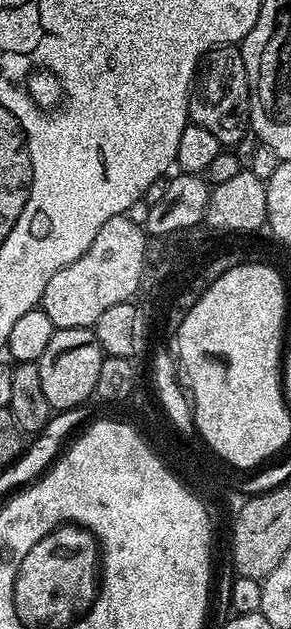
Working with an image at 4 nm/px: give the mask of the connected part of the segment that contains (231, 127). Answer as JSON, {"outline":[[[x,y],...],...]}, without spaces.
{"outline":[[[221,45],[204,56],[188,96],[189,120],[210,129],[222,145],[240,143],[250,131],[248,121],[248,78],[239,50]]]}

